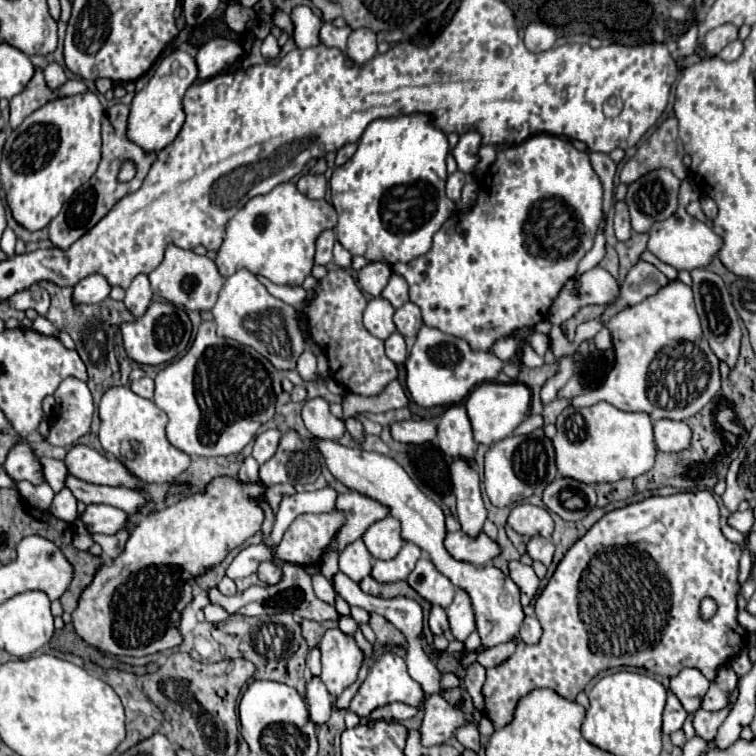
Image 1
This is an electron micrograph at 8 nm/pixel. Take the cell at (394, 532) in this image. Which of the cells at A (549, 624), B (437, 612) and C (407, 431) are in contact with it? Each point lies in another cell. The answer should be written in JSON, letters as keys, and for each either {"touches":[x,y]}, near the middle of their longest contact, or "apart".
{"A":"apart","B":"apart","C":"apart"}

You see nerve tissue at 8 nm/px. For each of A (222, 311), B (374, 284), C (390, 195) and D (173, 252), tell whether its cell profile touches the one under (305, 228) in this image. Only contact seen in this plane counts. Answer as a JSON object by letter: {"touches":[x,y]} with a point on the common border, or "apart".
{"A":{"touches":[244,269]},"B":"apart","C":{"touches":[336,212]},"D":{"touches":[217,269]}}

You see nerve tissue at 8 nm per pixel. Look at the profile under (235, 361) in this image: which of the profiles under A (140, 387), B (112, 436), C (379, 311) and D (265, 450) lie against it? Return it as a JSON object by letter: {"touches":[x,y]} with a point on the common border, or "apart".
{"A":{"touches":[153,388]},"B":{"touches":[165,430]},"C":"apart","D":{"touches":[257,434]}}

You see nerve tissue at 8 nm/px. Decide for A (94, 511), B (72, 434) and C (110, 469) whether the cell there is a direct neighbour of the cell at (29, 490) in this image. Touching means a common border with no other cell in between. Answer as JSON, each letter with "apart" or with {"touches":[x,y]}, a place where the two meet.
{"A":"apart","B":"apart","C":"apart"}

